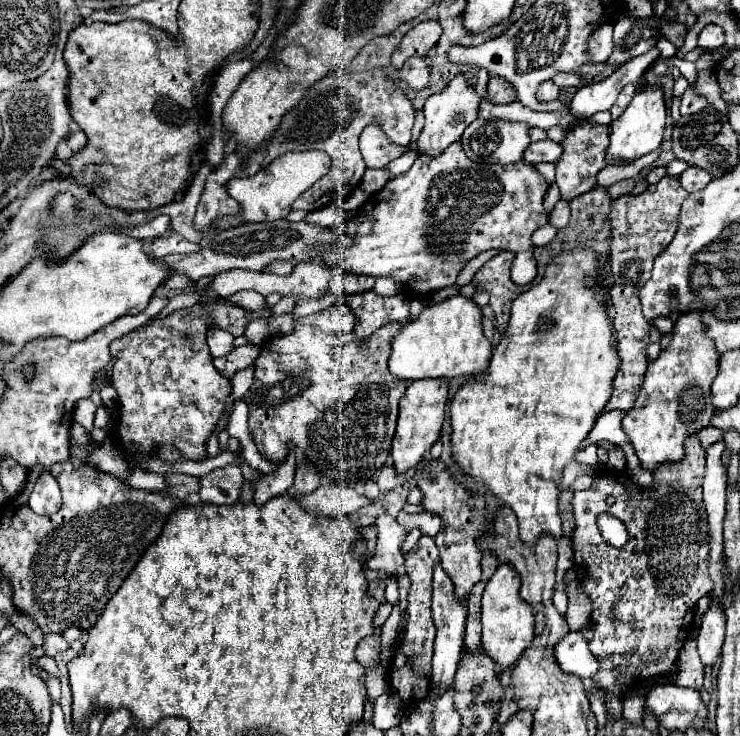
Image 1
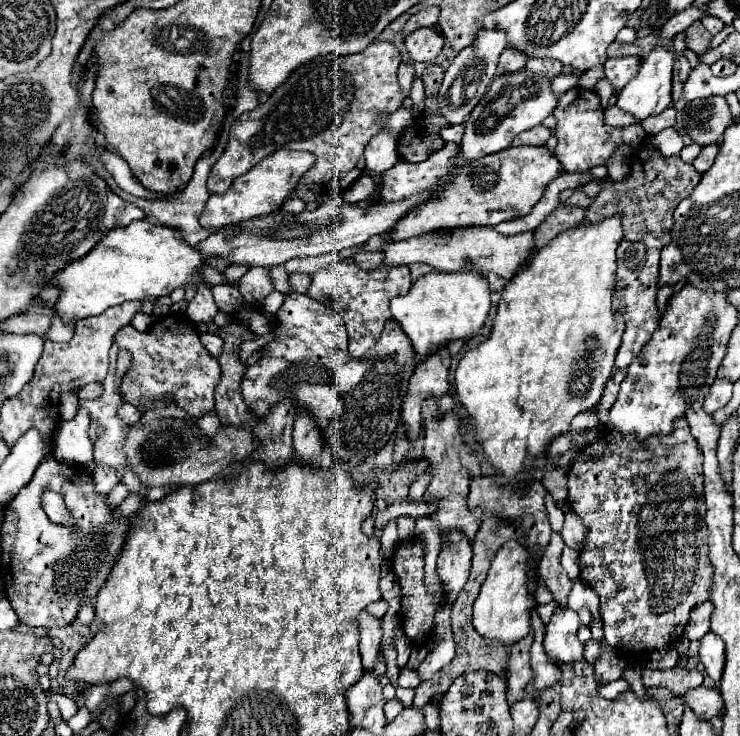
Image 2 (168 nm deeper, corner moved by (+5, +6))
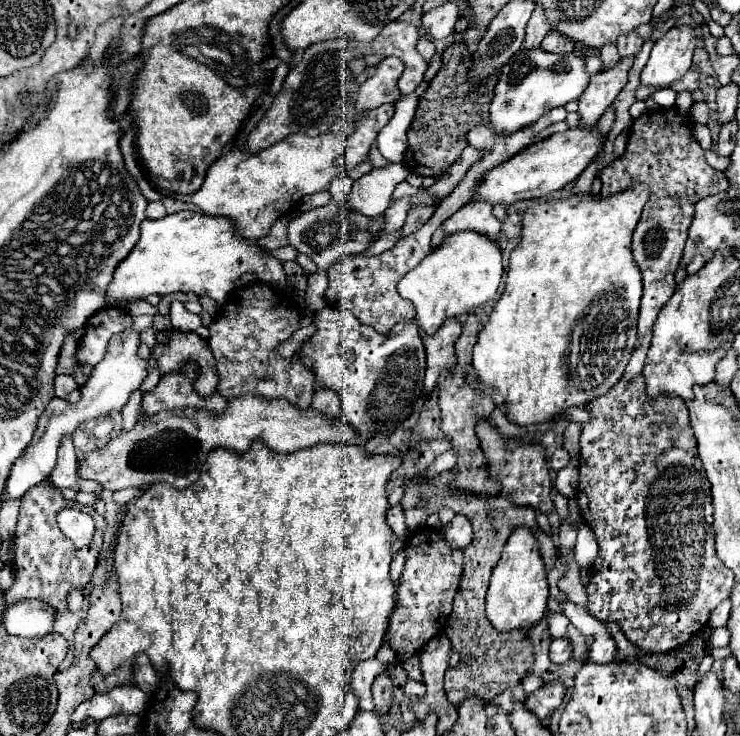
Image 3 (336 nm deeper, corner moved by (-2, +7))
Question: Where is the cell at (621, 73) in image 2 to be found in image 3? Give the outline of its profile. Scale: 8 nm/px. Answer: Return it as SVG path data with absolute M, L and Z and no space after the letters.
M636 30L630 32L630 34L624 34L624 36L618 38L618 42L616 42L616 46L618 46L618 54L624 54L624 56L632 56L632 54L636 56L636 54L640 52L642 44L644 44L644 40L638 38Z

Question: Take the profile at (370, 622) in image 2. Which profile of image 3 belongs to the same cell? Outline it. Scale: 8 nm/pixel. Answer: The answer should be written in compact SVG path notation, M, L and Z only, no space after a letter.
M378 658L364 660L356 666L354 670L354 680L352 680L352 690L360 702L362 710L372 710L372 698L370 698L370 686L376 676L386 672L386 664L380 662Z

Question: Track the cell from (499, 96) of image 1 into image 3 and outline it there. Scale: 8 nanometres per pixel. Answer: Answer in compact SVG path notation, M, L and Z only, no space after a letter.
M540 8L534 10L528 26L526 26L526 36L524 36L524 48L530 50L530 48L538 48L540 42L544 40L544 36L550 32L550 26L546 24L546 18L544 18L544 12Z

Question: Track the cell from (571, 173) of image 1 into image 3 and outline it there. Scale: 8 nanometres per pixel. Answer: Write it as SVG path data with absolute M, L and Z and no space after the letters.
M622 58L616 68L596 72L594 76L590 76L586 90L578 98L580 128L584 130L596 128L604 110L614 102L618 92L626 86L626 74L632 66L632 60L634 58Z

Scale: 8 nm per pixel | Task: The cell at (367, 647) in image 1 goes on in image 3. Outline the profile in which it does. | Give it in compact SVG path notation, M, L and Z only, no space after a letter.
M382 674L378 682L372 684L372 700L374 700L374 712L376 714L386 714L390 704L392 704L392 682L388 674Z

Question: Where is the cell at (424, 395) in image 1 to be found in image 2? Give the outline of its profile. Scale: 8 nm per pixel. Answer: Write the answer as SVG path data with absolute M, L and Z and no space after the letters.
M447 347L431 355L431 359L423 359L423 363L417 363L409 379L409 391L407 397L403 399L403 409L401 409L401 421L407 427L409 441L415 441L421 431L423 401L429 397L439 399L441 395L447 395L449 365L451 365L451 355Z

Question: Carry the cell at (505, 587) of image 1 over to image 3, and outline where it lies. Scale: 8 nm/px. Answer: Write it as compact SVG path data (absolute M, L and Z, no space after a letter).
M526 526L514 530L504 546L502 558L492 570L488 594L486 594L486 618L500 632L526 630L540 622L546 612L548 602L548 582L546 568L538 552L538 542Z

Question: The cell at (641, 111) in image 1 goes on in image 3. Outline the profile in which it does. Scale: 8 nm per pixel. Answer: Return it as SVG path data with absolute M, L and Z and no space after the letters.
M674 26L666 36L654 42L650 58L640 74L644 86L666 88L678 82L692 66L696 32L692 26Z

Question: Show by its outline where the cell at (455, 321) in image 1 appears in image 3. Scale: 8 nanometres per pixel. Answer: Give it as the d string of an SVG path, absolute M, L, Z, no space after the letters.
M462 232L462 234L454 234L454 236L446 238L440 248L436 248L432 254L428 254L414 270L410 270L400 280L398 292L402 298L406 298L414 304L414 310L416 310L414 320L418 322L422 332L428 336L434 336L448 318L460 318L460 316L474 314L480 308L484 308L486 302L492 302L496 298L498 286L502 280L502 272L504 272L504 268L502 268L502 256L500 256L498 244L486 236L478 236L474 232Z

